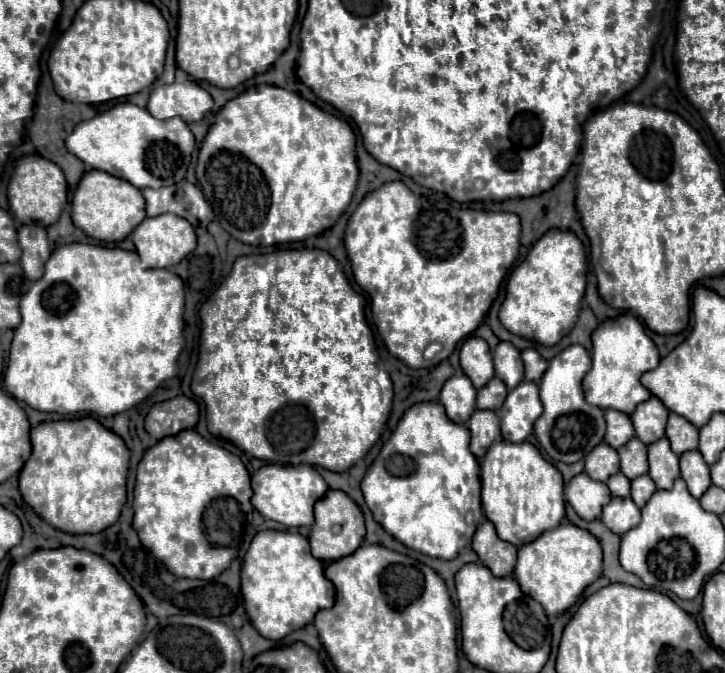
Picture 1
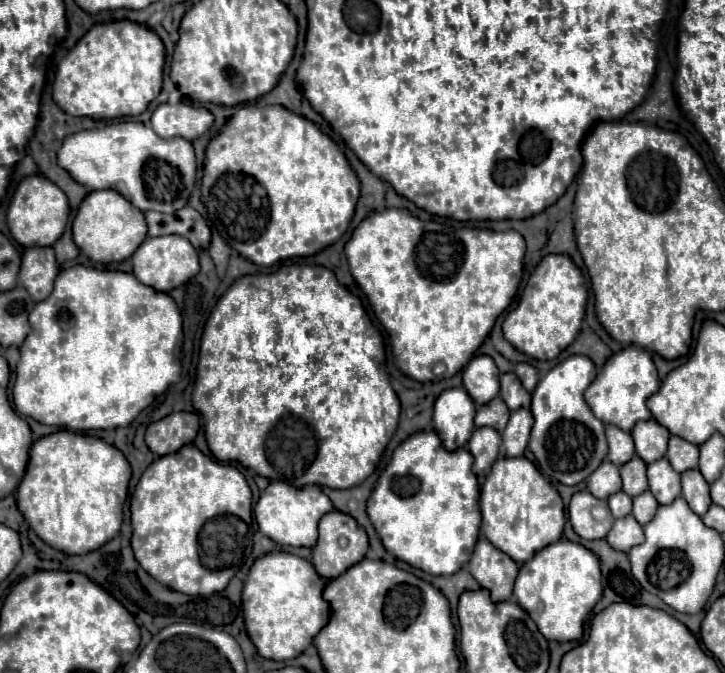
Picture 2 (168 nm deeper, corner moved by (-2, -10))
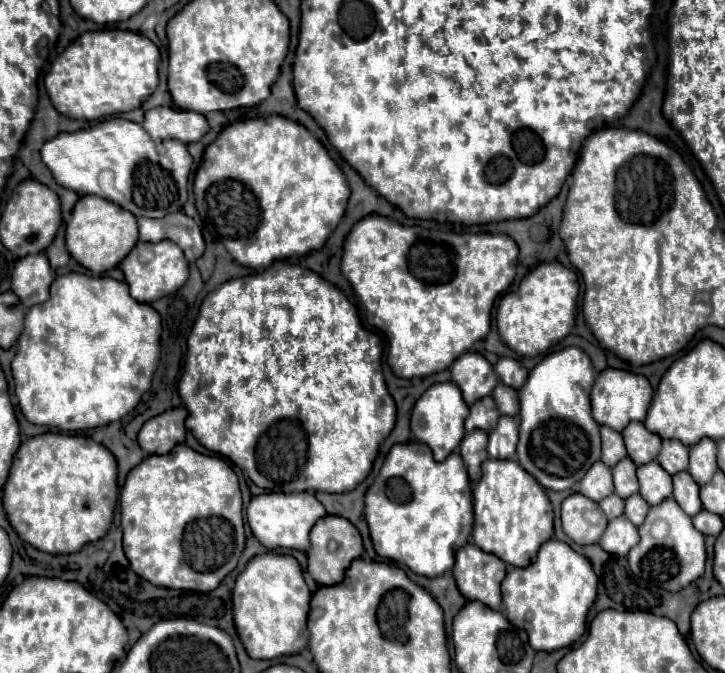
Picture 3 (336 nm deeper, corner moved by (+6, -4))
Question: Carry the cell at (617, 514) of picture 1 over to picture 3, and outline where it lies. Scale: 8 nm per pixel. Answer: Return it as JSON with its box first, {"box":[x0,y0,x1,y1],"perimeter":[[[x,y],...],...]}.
{"box":[600,516,638,556],"perimeter":[[[626,516],[610,520],[604,536],[600,538],[600,546],[614,556],[626,556],[638,542],[638,528]]]}

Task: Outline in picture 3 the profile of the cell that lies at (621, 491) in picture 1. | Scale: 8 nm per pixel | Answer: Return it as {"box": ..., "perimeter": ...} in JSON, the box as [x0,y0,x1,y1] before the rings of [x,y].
{"box":[600,494,624,520],"perimeter":[[[612,494],[612,496],[608,496],[608,498],[604,498],[604,500],[600,502],[600,508],[602,508],[604,514],[608,516],[608,520],[612,520],[612,518],[624,514],[624,500],[622,500],[620,496]]]}

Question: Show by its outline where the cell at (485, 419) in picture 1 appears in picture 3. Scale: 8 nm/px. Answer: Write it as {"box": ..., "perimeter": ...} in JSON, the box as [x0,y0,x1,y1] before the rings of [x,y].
{"box":[460,430,488,482],"perimeter":[[[474,430],[466,434],[460,444],[460,456],[466,462],[468,476],[472,482],[480,480],[480,464],[488,458],[486,444],[488,444],[488,434],[482,430]]]}

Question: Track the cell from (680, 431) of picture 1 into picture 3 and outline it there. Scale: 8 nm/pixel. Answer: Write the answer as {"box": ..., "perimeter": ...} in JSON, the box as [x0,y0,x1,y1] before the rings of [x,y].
{"box":[656,440,688,476],"perimeter":[[[664,440],[656,460],[668,474],[674,476],[676,472],[682,472],[688,468],[688,448],[678,440]]]}

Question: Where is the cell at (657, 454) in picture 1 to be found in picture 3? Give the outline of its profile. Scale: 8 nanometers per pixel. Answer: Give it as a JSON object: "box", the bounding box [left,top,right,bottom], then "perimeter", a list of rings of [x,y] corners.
{"box":[638,462,672,506],"perimeter":[[[648,462],[638,466],[638,482],[640,482],[640,496],[650,506],[660,504],[664,498],[672,496],[672,476],[660,468],[658,462]]]}

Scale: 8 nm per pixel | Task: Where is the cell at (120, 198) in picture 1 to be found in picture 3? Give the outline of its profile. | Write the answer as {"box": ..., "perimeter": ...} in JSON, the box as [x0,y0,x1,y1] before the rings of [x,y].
{"box":[66,196,138,274],"perimeter":[[[82,196],[76,208],[72,210],[70,222],[66,224],[66,250],[80,266],[90,270],[92,274],[102,274],[106,270],[116,268],[120,260],[124,260],[124,256],[128,256],[128,252],[136,246],[136,242],[138,242],[136,218],[128,210],[100,196]]]}

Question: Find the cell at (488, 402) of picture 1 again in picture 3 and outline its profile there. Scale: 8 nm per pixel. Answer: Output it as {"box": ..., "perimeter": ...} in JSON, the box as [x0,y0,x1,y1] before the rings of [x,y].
{"box":[466,396,500,432],"perimeter":[[[486,396],[484,400],[478,400],[476,404],[470,406],[470,416],[466,420],[466,430],[472,432],[472,430],[480,428],[484,432],[492,432],[492,428],[496,428],[498,418],[500,418],[500,412],[498,412],[494,400],[490,396]]]}

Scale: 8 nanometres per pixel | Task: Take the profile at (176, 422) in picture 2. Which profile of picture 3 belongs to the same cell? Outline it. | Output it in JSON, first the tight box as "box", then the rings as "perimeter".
{"box":[138,408,186,454],"perimeter":[[[174,408],[150,418],[138,432],[138,444],[148,454],[168,454],[186,438],[186,408]]]}

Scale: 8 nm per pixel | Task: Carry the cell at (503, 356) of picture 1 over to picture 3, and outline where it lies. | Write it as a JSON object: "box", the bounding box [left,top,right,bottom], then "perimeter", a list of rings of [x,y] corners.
{"box":[492,384,520,418],"perimeter":[[[498,384],[492,398],[496,400],[496,406],[498,406],[500,414],[512,416],[512,418],[518,416],[520,404],[518,404],[518,392],[514,388],[508,388],[506,384]]]}

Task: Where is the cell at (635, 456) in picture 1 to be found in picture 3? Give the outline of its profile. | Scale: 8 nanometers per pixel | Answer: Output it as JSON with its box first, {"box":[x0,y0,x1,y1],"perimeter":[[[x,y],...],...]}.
{"box":[612,458,638,498],"perimeter":[[[630,458],[620,460],[620,464],[616,464],[612,468],[612,476],[614,476],[614,488],[616,494],[620,498],[628,498],[632,494],[638,492],[638,480],[636,480],[636,464]]]}

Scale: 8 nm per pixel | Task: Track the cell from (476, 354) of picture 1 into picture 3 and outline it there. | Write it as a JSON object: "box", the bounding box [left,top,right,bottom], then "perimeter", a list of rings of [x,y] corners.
{"box":[452,352,498,406],"perimeter":[[[476,352],[462,354],[452,364],[452,380],[460,388],[464,402],[470,406],[476,400],[490,396],[498,384],[498,376],[488,364],[488,360]]]}

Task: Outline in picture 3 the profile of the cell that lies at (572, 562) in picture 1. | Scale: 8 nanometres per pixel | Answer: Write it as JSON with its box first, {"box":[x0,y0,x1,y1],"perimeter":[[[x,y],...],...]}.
{"box":[502,538,599,652],"perimeter":[[[552,538],[540,546],[536,562],[532,562],[526,568],[510,568],[508,570],[508,574],[502,582],[504,614],[508,616],[508,622],[514,628],[528,632],[530,644],[534,650],[554,652],[554,650],[574,644],[586,632],[586,616],[588,616],[590,606],[596,600],[598,583],[599,578],[595,574],[592,564],[588,564],[588,560],[582,554],[574,552],[568,544]]]}

